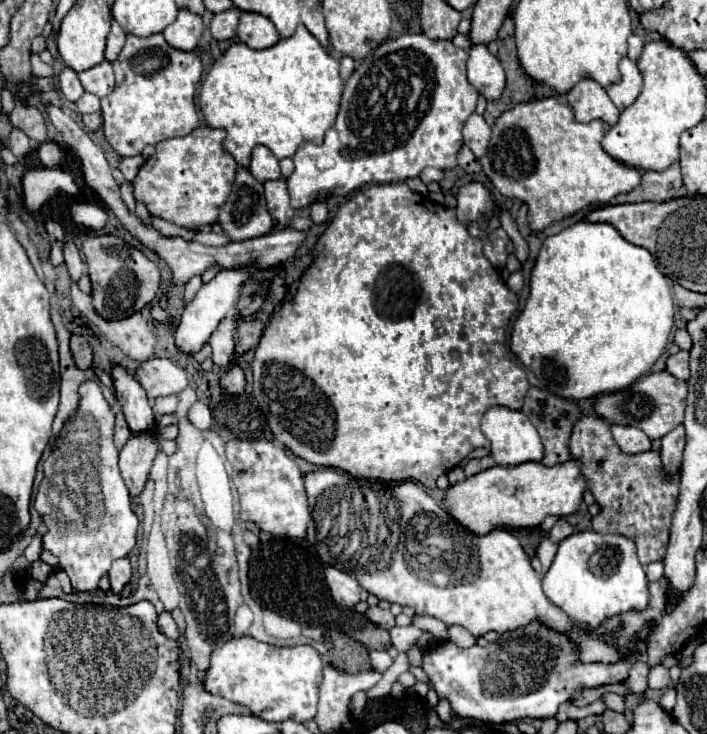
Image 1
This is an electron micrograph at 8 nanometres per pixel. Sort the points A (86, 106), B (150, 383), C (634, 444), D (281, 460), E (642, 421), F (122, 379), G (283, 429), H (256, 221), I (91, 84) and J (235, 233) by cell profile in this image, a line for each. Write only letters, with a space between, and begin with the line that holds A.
A
B
C
D
E
F
G
H J
I

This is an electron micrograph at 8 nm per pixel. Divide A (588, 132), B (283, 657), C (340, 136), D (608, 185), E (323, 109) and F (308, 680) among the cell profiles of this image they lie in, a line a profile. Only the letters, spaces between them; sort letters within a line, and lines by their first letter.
A D
B F
C
E

